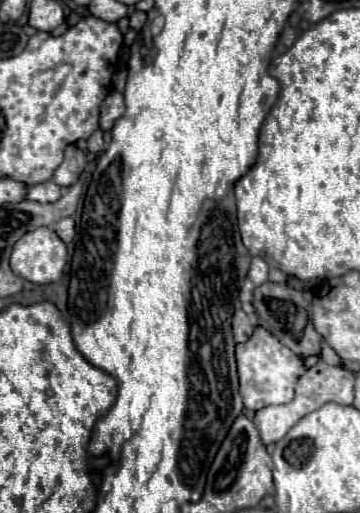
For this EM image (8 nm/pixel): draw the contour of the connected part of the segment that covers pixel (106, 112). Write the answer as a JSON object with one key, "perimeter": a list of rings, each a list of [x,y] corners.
{"perimeter":[[[110,92],[100,106],[100,130],[110,130],[112,124],[124,114],[124,108],[122,92]]]}

